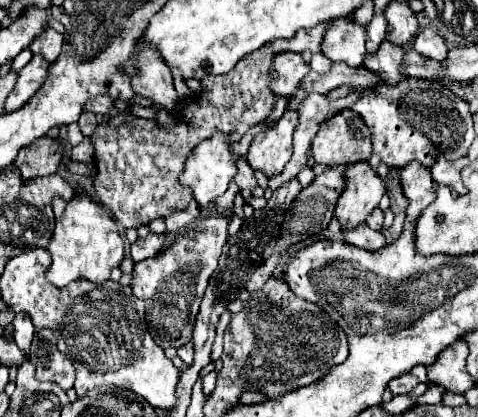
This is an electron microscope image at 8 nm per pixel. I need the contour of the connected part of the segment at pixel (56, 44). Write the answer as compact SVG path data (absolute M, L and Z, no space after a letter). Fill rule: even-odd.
M48 29L48 31L44 31L44 35L40 35L40 39L36 39L36 43L32 43L30 49L32 49L32 53L38 53L38 55L50 59L50 63L52 63L60 55L62 45L64 45L64 35L54 29Z

